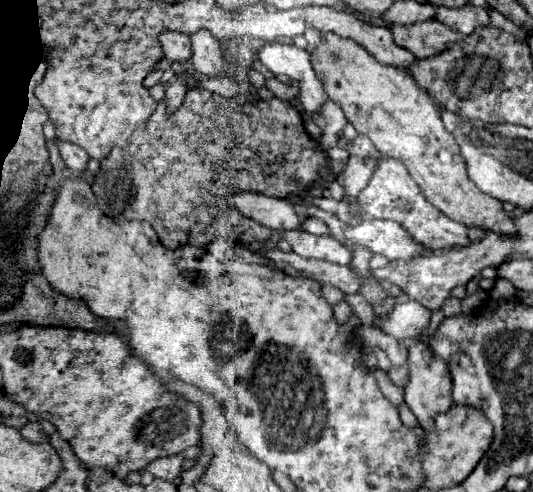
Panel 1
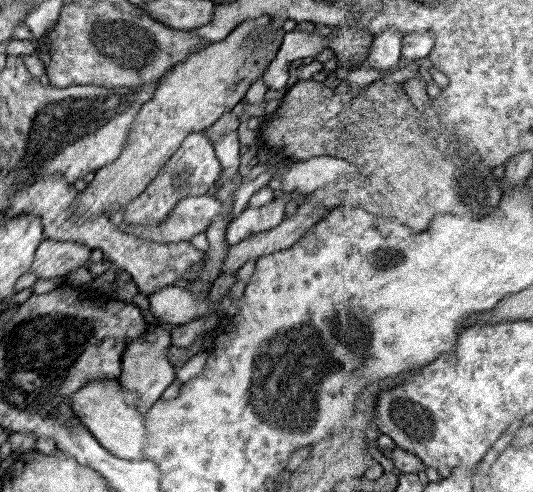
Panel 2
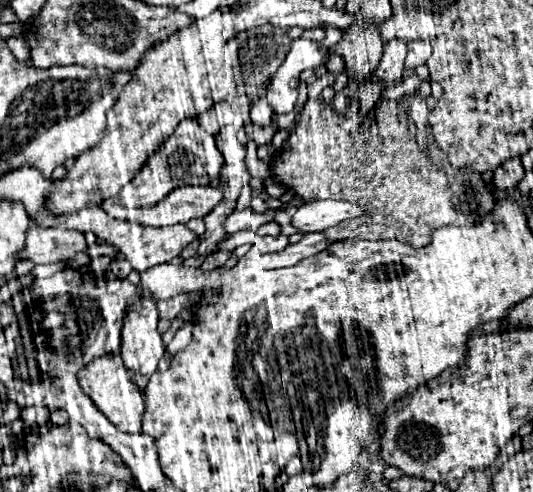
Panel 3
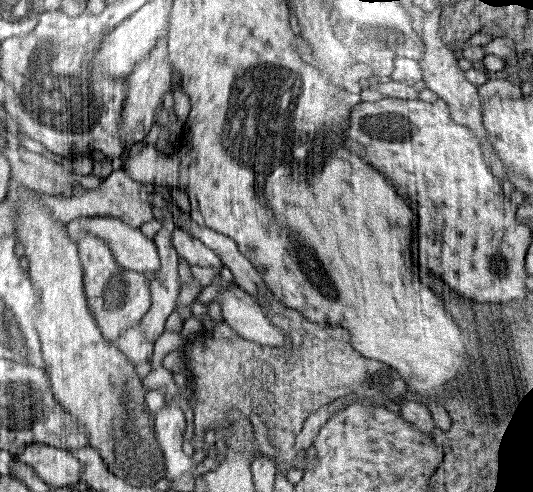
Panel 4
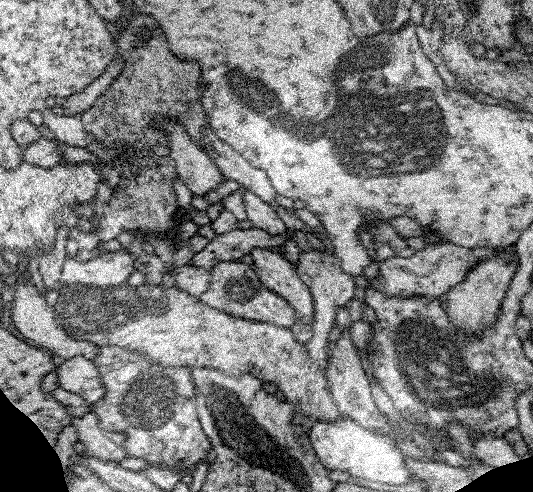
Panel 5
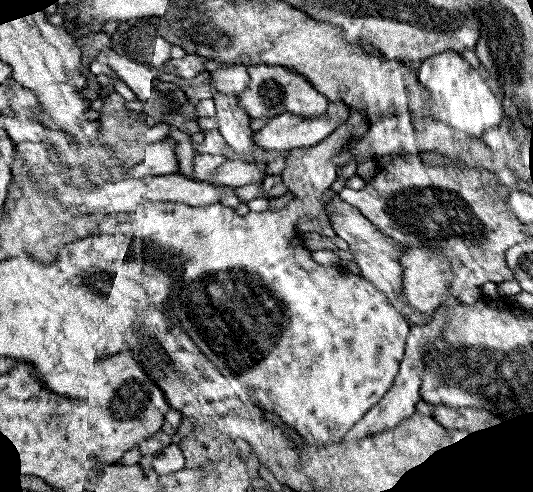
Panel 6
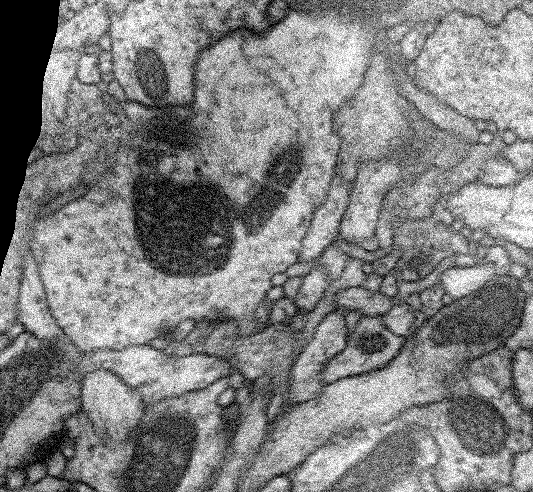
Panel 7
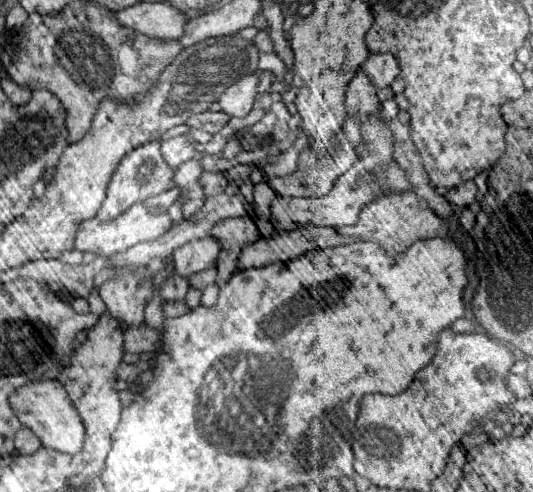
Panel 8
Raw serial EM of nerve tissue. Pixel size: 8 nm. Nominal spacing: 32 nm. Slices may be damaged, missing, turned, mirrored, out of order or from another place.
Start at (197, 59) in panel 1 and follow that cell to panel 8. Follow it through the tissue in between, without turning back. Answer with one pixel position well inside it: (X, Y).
(373, 176)

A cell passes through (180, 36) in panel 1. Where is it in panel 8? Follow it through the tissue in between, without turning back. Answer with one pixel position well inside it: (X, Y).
(383, 69)

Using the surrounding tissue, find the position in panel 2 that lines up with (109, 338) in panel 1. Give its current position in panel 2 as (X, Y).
(472, 332)

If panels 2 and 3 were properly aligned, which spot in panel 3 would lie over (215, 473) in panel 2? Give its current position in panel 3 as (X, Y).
(209, 455)

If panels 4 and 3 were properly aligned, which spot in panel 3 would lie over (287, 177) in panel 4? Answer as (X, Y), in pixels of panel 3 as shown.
(340, 331)

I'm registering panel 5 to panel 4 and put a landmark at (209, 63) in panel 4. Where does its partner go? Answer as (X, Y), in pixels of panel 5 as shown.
(449, 198)

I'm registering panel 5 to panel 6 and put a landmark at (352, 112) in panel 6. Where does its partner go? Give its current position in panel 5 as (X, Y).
(310, 345)

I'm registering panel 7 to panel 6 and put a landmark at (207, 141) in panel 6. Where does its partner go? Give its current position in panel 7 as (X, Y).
(359, 273)

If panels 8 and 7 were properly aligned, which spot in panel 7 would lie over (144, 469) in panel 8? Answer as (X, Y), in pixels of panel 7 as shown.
(102, 307)

